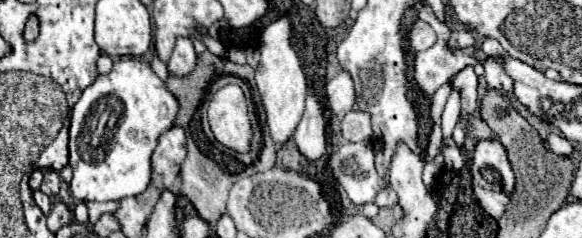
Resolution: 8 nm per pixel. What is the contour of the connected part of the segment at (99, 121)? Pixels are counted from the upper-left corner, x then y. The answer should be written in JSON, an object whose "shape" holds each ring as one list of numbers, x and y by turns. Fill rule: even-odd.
{"shape":[[130,56,114,60,112,72,98,76,94,84,84,88,80,100,70,112,70,166,74,172,74,178,70,182,72,196,80,202,108,202,142,194,150,184,152,152,158,144,160,134,168,132,174,126,176,112,176,98,168,92,166,84,154,74,150,64]]}

